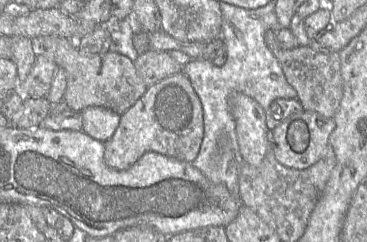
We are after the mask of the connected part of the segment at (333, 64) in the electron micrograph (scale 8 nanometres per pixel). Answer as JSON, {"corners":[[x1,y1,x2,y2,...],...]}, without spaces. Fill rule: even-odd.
{"corners":[[267,30,264,35,267,47,279,61,288,83,297,91,297,99,305,111,317,112,332,118,343,97,343,79,339,53,322,53,310,46,283,49,277,39,276,30]]}

